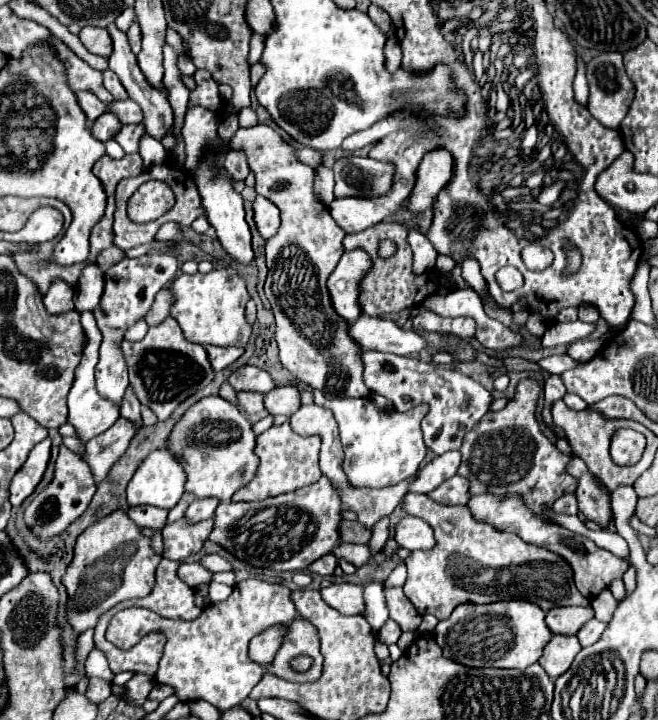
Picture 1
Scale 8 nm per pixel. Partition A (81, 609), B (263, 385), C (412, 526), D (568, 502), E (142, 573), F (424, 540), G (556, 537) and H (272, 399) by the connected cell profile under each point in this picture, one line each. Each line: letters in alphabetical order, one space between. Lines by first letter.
A E
B
C F
D
G
H

